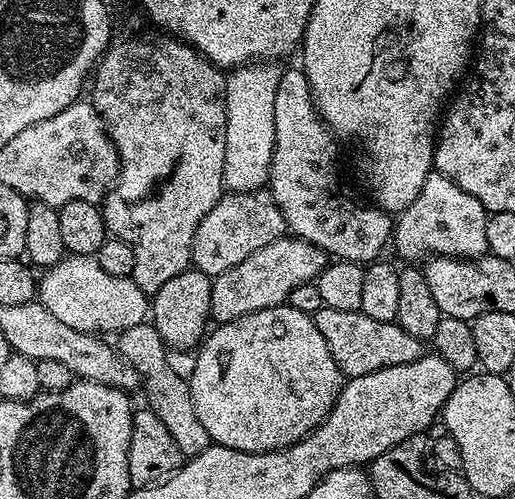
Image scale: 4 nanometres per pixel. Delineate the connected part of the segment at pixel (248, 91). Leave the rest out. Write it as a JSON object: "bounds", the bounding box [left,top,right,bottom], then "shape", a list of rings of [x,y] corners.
{"bounds":[223,61,283,192],"shape":[[[252,61],[234,68],[226,76],[223,182],[227,185],[239,183],[240,192],[261,191],[267,187],[275,144],[273,105],[277,98],[277,81],[281,81],[283,70],[275,61]]]}

